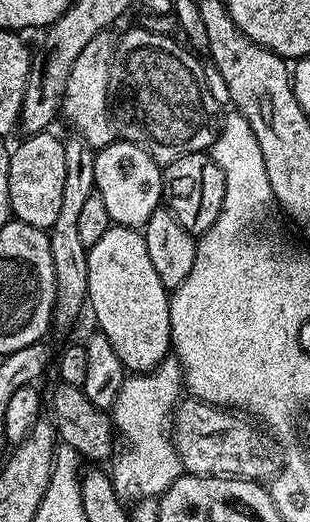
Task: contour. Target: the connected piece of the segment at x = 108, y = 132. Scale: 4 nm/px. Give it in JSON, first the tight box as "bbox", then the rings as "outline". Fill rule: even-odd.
{"bbox":[62,32,118,148],"outline":[[[105,32],[94,36],[78,60],[74,60],[74,68],[70,72],[70,80],[66,80],[66,92],[62,105],[63,121],[73,126],[75,133],[83,138],[89,146],[99,148],[117,141],[118,127],[114,121],[113,111],[108,110],[108,74],[114,70],[114,38]]]}

